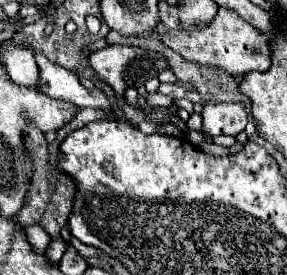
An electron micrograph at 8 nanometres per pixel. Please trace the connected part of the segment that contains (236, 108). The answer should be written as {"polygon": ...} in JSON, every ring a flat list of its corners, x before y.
{"polygon":[[234,101,234,103,206,103,204,111,204,133,210,137,216,135,238,135,244,131,248,113,244,103]]}

